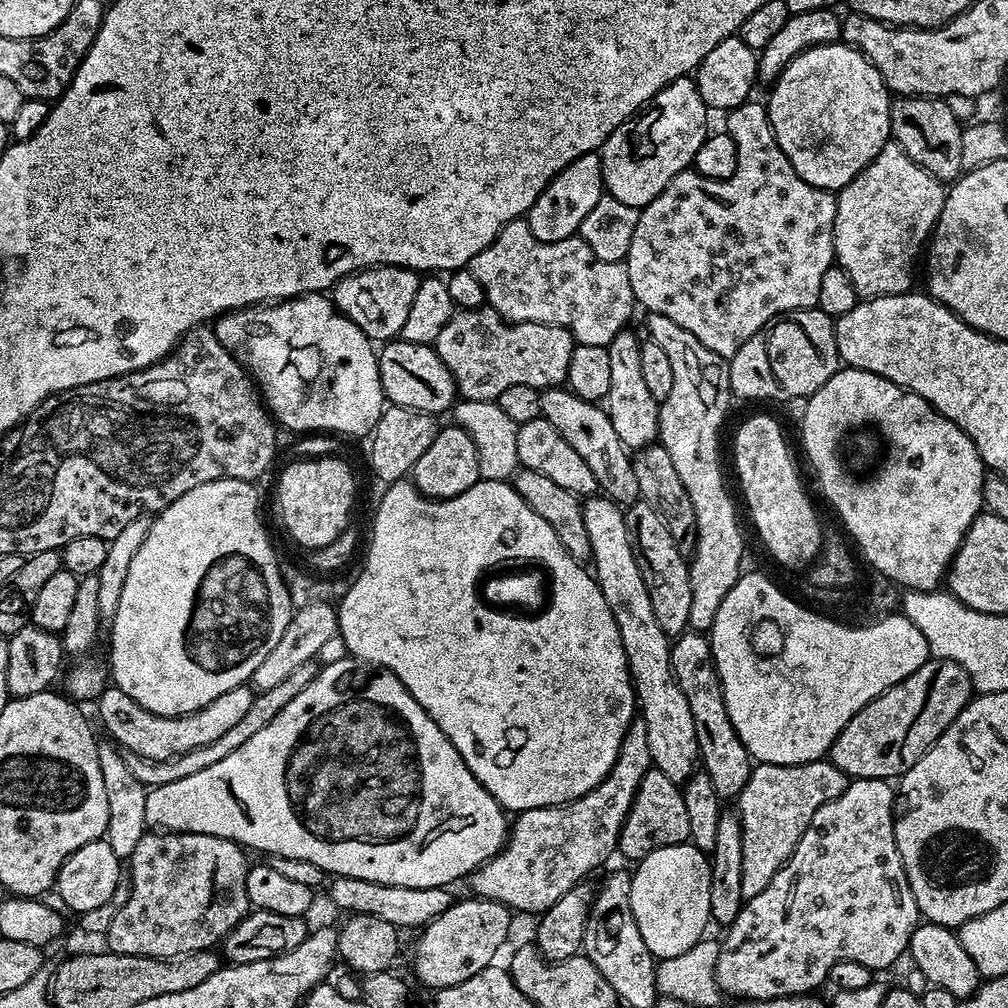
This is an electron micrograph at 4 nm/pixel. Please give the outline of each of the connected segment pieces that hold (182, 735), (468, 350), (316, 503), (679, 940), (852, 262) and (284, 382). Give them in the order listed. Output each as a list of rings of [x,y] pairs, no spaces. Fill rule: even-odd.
[[[108,686],[98,698],[98,705],[100,704],[100,720],[104,723],[105,730],[113,736],[109,737],[121,749],[142,758],[165,760],[186,754],[186,750],[206,746],[208,742],[214,742],[214,738],[226,734],[226,730],[239,722],[246,715],[246,710],[250,710],[253,695],[251,687],[241,686],[214,698],[214,702],[196,712],[187,712],[184,716],[155,716],[120,688]]]
[[[487,306],[456,310],[434,343],[438,358],[452,371],[457,393],[465,400],[497,400],[502,390],[510,386],[534,386],[543,390],[563,385],[568,379],[570,354],[576,345],[572,333],[562,326],[538,322],[510,324]]]
[[[316,456],[313,460],[296,460],[284,468],[280,481],[276,484],[276,504],[280,507],[280,520],[286,531],[292,535],[296,544],[301,544],[305,550],[321,548],[334,542],[338,534],[349,527],[348,515],[352,512],[352,503],[356,500],[356,476],[352,468],[344,460],[336,456]]]
[[[691,842],[655,848],[655,850],[635,865],[636,872],[631,873],[630,906],[634,914],[634,922],[638,922],[638,930],[642,934],[642,942],[652,951],[653,957],[665,960],[678,954],[686,954],[690,946],[705,939],[704,932],[710,925],[710,870],[712,865],[704,851]]]
[[[895,142],[884,144],[880,153],[859,174],[845,188],[839,189],[834,218],[834,260],[850,274],[857,297],[893,296],[913,291],[916,259],[919,256],[921,259],[932,231],[936,229],[945,195],[946,188],[941,180],[922,170],[922,166],[918,166],[914,158]]]
[[[310,292],[295,296],[292,300],[226,312],[216,317],[214,331],[225,350],[248,369],[248,375],[256,381],[269,413],[281,429],[289,428],[292,432],[341,432],[344,436],[367,437],[384,413],[386,401],[380,381],[377,349],[350,318],[340,315],[327,295]]]

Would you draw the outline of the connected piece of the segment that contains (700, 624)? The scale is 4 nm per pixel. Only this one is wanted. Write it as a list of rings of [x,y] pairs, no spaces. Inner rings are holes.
[[[657,312],[647,317],[647,335],[662,350],[666,350],[670,358],[670,366],[674,369],[674,386],[670,394],[660,404],[659,443],[670,450],[670,459],[674,462],[674,470],[678,470],[678,478],[682,478],[682,486],[686,486],[686,494],[690,494],[690,506],[694,506],[694,541],[696,549],[690,552],[688,573],[690,574],[690,618],[688,628],[692,630],[711,629],[714,618],[718,614],[718,606],[722,606],[722,598],[734,586],[734,582],[742,574],[740,563],[744,560],[744,532],[740,529],[740,520],[736,517],[736,504],[728,493],[728,484],[724,481],[724,472],[720,469],[720,427],[728,416],[728,403],[734,400],[728,365],[725,357],[714,354],[714,350],[706,350],[690,330],[678,326],[678,322],[666,318]]]

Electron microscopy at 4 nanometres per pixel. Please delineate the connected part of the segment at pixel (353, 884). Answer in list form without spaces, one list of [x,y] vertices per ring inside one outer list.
[[[337,876],[327,885],[328,896],[336,908],[341,908],[344,914],[370,914],[374,918],[382,918],[382,922],[390,922],[390,926],[407,930],[415,928],[420,930],[440,914],[447,910],[454,903],[454,896],[451,896],[447,887],[443,888],[407,888],[406,886],[386,886],[378,882],[366,882],[362,878],[350,878],[349,876]]]

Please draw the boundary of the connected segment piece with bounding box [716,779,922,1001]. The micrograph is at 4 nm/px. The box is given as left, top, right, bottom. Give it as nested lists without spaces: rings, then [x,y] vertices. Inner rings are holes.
[[[853,779],[847,790],[838,794],[838,798],[823,804],[818,814],[810,818],[810,826],[806,826],[806,834],[802,834],[798,846],[794,846],[794,854],[790,854],[790,858],[781,866],[778,874],[770,878],[770,886],[766,886],[762,894],[747,897],[738,918],[734,918],[734,922],[727,925],[728,937],[722,940],[720,953],[716,959],[716,982],[720,986],[721,993],[728,995],[729,992],[732,996],[742,996],[745,1001],[769,1000],[779,996],[803,996],[815,993],[816,987],[827,981],[830,970],[840,960],[862,962],[862,966],[879,970],[879,968],[890,967],[900,955],[908,952],[908,939],[914,934],[916,925],[921,923],[922,917],[920,907],[917,906],[914,894],[908,885],[902,858],[898,854],[894,812],[892,816],[892,792],[894,796],[894,788],[889,781]]]

